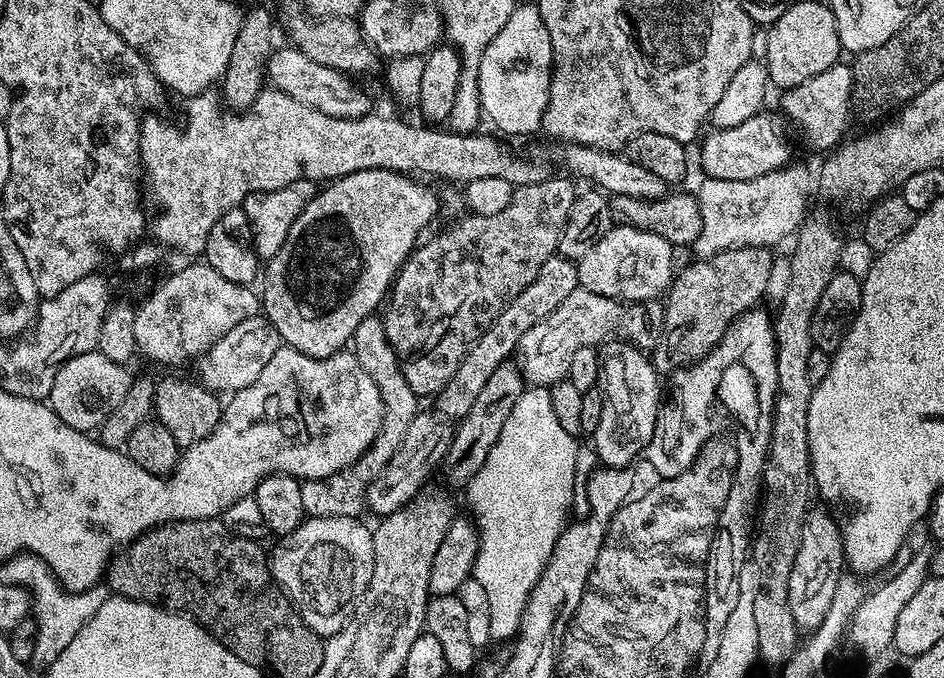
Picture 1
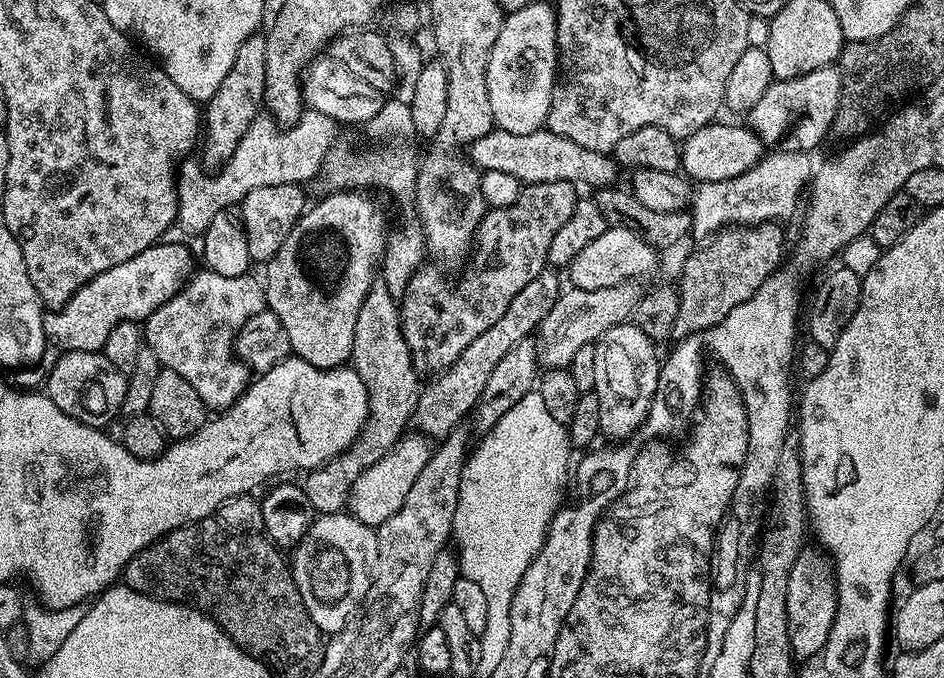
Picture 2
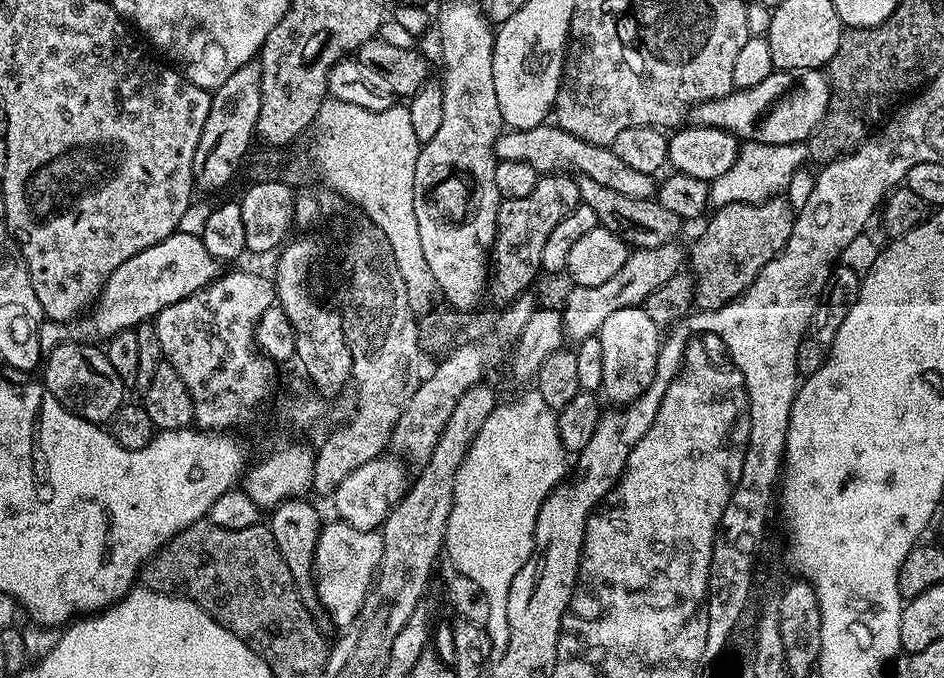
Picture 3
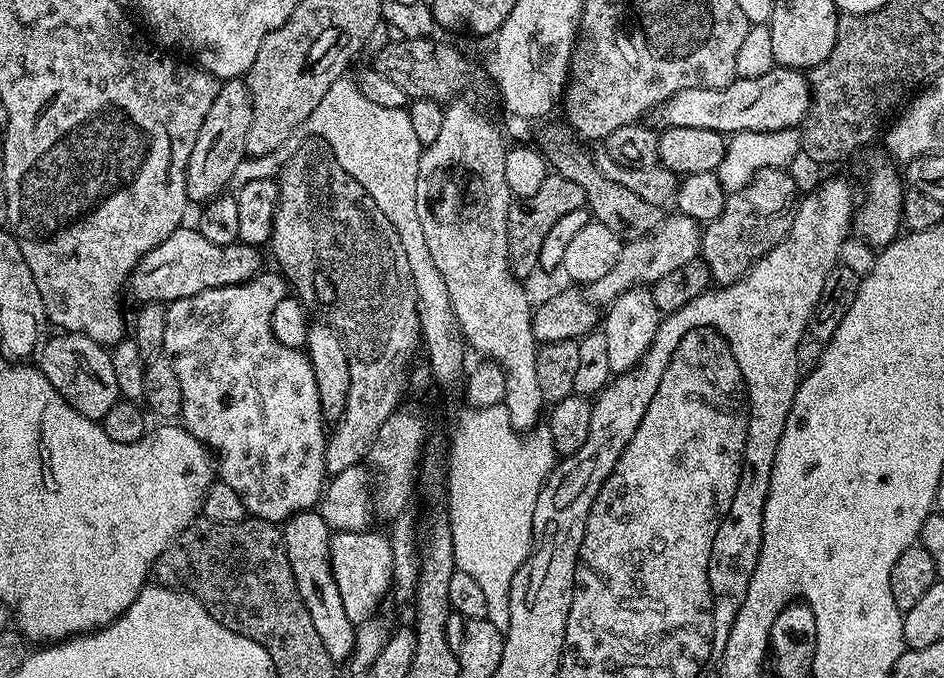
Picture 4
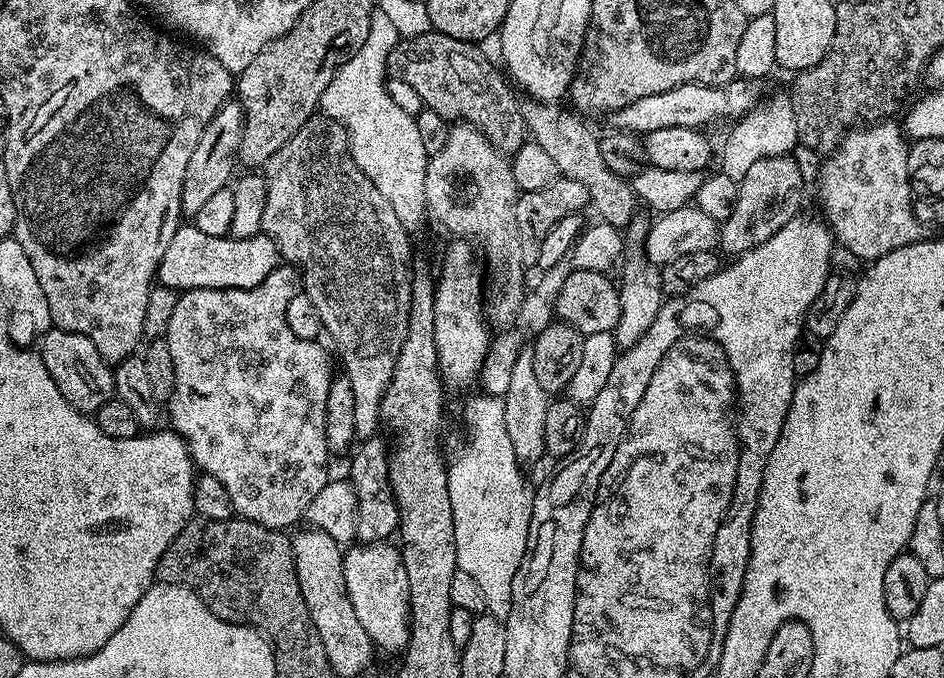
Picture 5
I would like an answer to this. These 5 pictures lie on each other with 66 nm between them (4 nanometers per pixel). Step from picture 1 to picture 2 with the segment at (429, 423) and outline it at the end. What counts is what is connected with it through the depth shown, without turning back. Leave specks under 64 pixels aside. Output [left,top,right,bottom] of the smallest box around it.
[347,430,433,528]

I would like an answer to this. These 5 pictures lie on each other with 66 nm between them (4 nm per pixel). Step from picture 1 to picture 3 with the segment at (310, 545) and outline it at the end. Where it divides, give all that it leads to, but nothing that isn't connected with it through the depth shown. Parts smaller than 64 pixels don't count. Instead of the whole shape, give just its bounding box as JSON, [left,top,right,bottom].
[312,523,384,630]

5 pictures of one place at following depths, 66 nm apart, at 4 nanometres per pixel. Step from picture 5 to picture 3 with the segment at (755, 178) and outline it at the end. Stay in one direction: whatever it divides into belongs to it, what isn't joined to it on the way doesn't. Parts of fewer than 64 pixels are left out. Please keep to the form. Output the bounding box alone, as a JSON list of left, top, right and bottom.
[690,198,795,311]

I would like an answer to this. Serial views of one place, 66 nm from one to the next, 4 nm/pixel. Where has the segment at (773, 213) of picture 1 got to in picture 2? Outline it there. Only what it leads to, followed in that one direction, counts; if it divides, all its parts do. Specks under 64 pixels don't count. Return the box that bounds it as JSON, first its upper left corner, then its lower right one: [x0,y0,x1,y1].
[691,149,825,242]

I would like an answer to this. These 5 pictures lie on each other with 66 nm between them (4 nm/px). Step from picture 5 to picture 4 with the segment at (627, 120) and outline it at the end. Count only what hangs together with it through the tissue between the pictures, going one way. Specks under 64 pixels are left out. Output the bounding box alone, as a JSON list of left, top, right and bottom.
[654,66,812,134]

